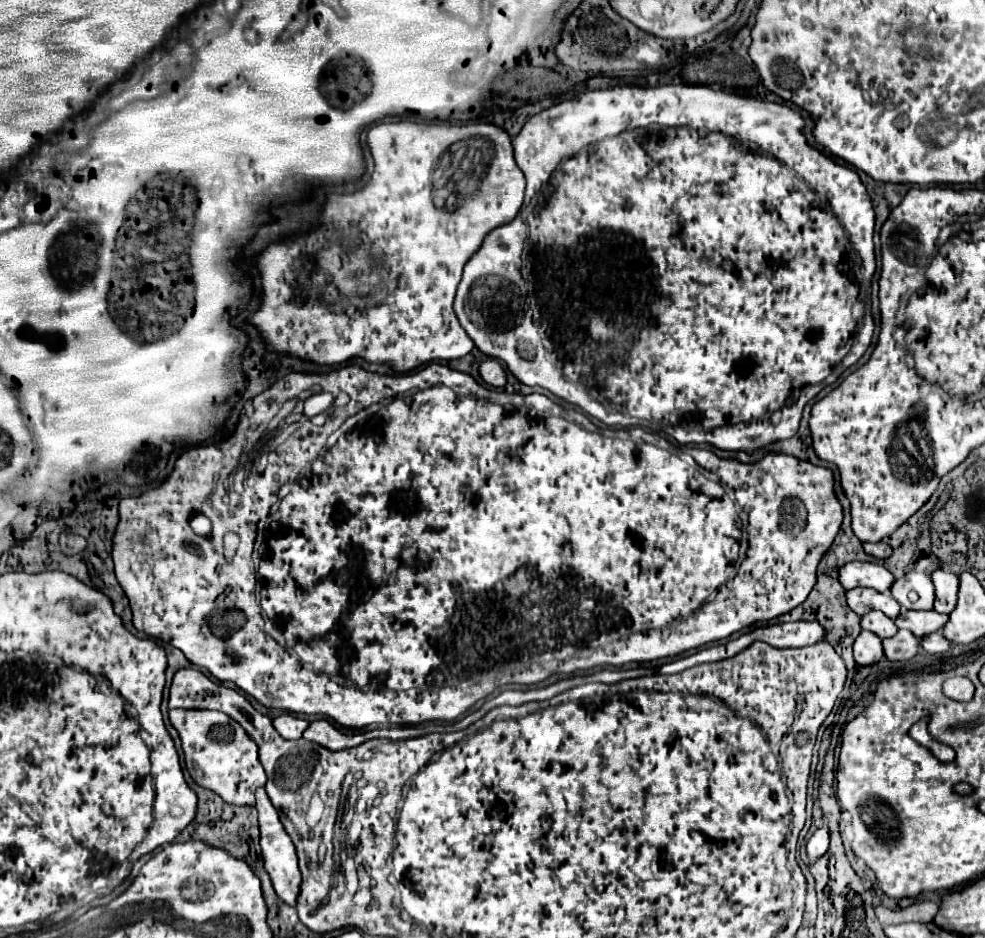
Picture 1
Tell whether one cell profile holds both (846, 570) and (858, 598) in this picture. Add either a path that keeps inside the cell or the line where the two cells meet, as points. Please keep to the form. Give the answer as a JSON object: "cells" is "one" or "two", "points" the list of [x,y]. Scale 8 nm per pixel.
{"cells":"two","points":[[846,591],[850,591],[851,589],[857,587],[864,587],[875,589],[875,591],[880,592],[890,592]]}

